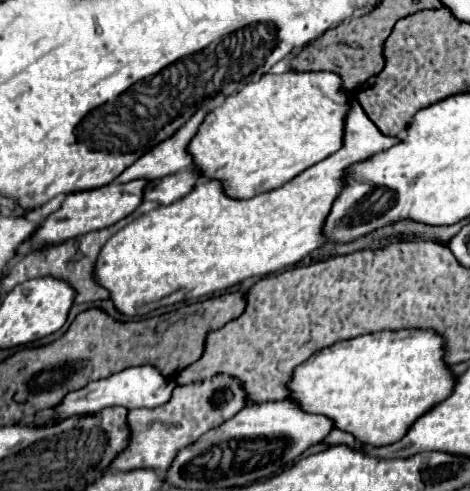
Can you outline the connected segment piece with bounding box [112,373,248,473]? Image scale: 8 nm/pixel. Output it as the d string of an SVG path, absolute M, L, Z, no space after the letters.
M216 373L216 377L194 381L188 385L178 385L172 393L172 399L154 409L132 409L128 413L128 421L132 421L132 445L112 461L112 467L124 469L140 469L150 467L158 473L166 473L182 447L192 445L206 431L222 425L230 417L234 417L248 401L248 393L242 387L238 377Z

